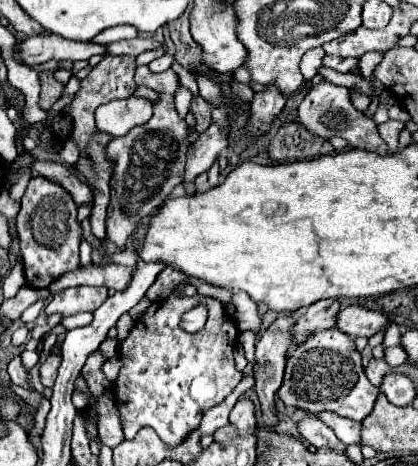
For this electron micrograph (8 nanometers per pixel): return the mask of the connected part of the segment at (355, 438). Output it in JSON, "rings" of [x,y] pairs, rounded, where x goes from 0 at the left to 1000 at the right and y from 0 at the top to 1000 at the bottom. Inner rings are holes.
{"rings":[[[768,884],[763,897],[787,914],[797,918],[797,927],[806,931],[806,940],[825,953],[825,957],[840,957],[840,953],[864,953],[864,910],[859,906],[844,906],[835,897],[811,897],[806,888],[787,888],[787,884]]]}

